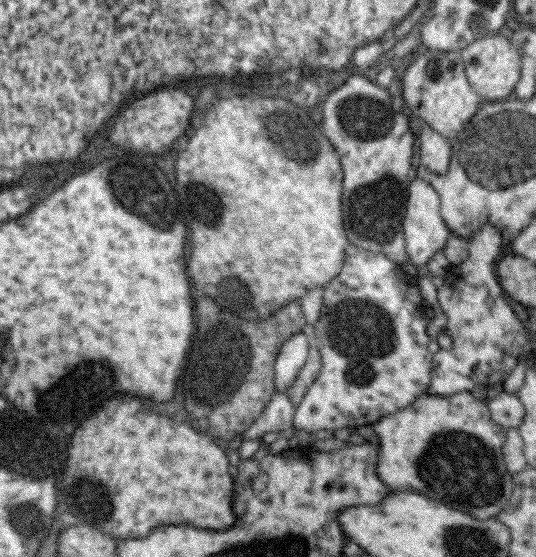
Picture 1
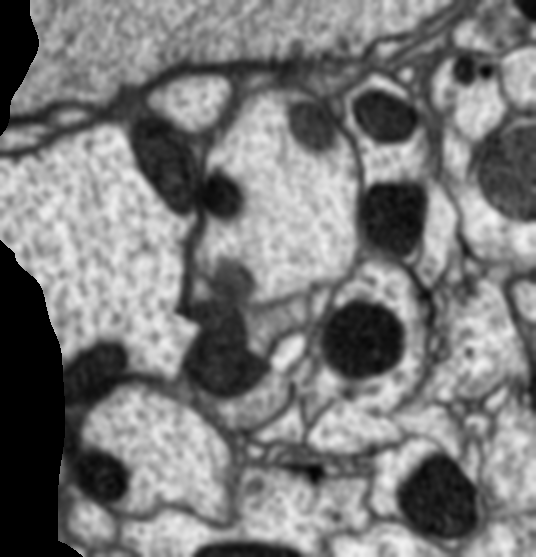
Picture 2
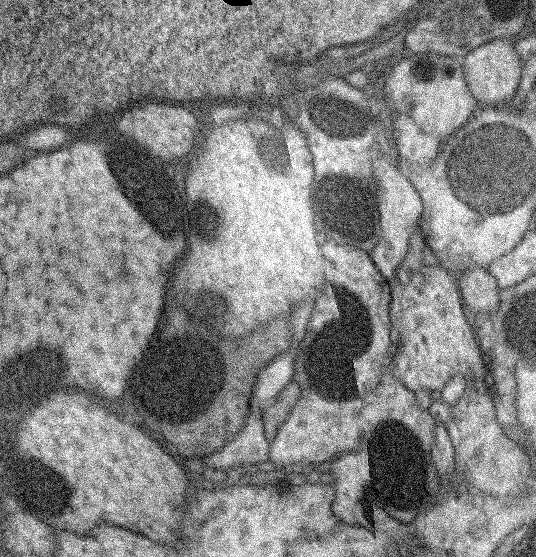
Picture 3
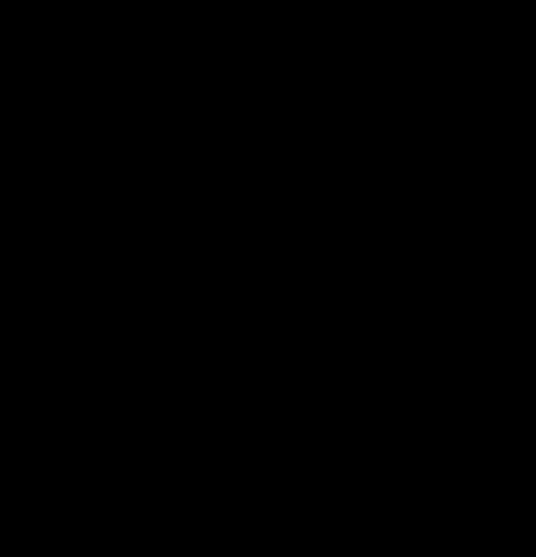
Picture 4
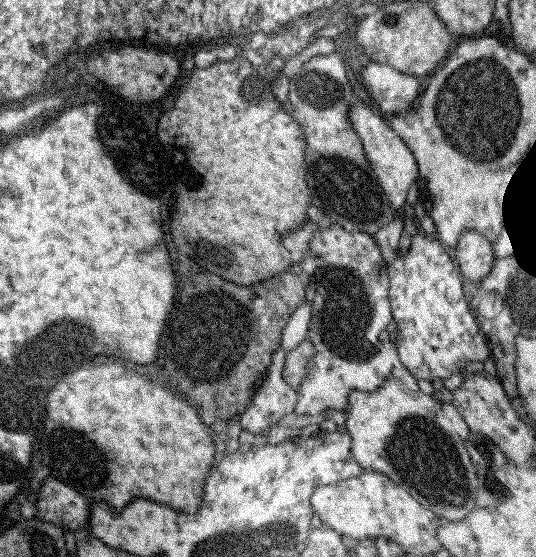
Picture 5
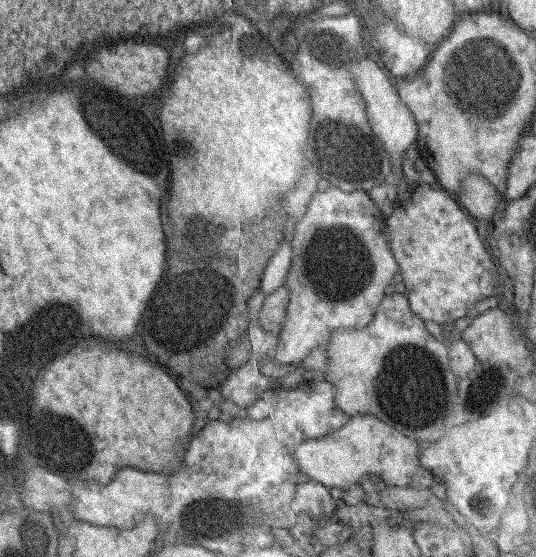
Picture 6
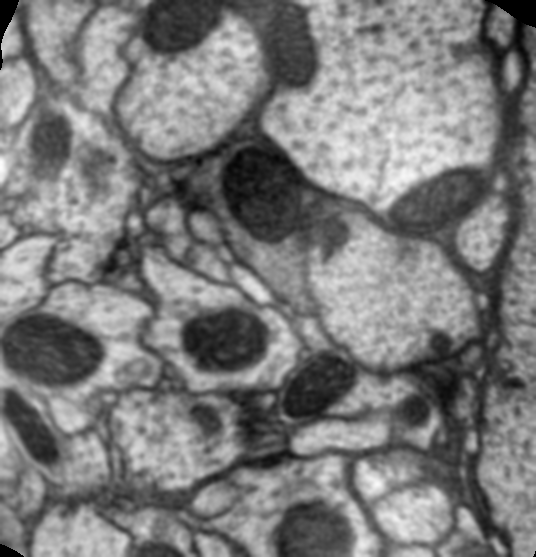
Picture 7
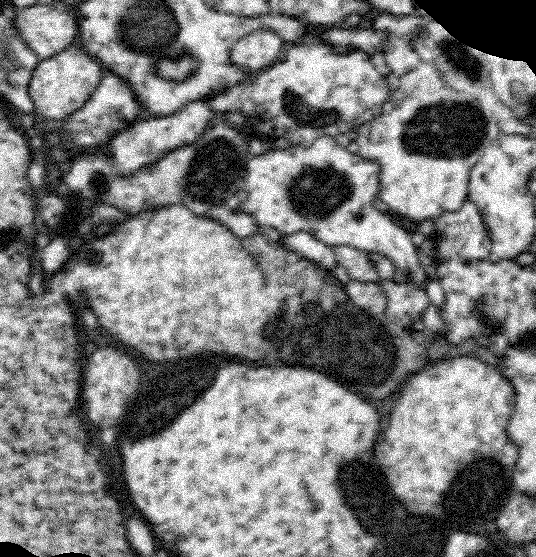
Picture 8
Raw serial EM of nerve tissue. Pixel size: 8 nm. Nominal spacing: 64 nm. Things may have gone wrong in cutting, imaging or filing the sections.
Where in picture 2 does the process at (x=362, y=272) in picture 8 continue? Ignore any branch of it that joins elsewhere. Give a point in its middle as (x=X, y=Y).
(x=316, y=402)

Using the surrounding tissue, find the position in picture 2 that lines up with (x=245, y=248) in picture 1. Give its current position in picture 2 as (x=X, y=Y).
(x=258, y=247)

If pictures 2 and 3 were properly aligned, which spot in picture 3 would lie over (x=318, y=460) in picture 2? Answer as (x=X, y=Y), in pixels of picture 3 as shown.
(x=283, y=473)

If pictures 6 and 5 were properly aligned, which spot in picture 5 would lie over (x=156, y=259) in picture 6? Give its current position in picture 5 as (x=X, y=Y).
(x=164, y=278)

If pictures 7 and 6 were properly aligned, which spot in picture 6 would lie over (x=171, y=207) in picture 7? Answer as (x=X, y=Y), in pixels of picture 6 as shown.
(x=230, y=386)

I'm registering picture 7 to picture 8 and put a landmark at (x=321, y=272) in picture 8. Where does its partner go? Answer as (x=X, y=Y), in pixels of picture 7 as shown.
(x=249, y=263)

